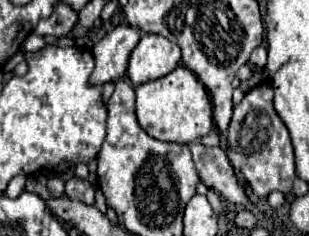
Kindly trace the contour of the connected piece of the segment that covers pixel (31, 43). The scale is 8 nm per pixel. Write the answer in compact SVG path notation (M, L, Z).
M30 33L30 35L28 35L28 39L26 39L26 41L24 41L24 45L22 45L22 51L38 51L38 49L42 49L44 45L46 45L44 37L38 37L38 35Z

